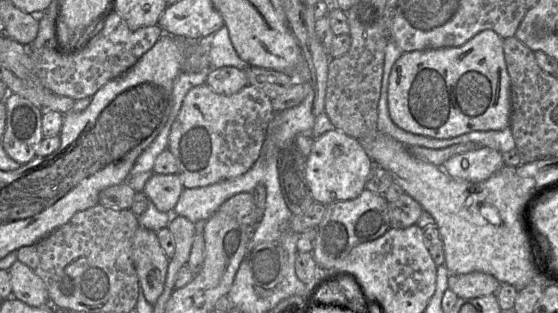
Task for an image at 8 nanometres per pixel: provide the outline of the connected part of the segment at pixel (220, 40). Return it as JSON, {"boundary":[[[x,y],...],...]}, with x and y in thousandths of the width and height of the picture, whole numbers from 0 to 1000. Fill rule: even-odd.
{"boundary":[[[400,83],[373,131],[375,211],[378,217],[421,214],[437,224],[443,211],[423,169],[409,93]]]}

